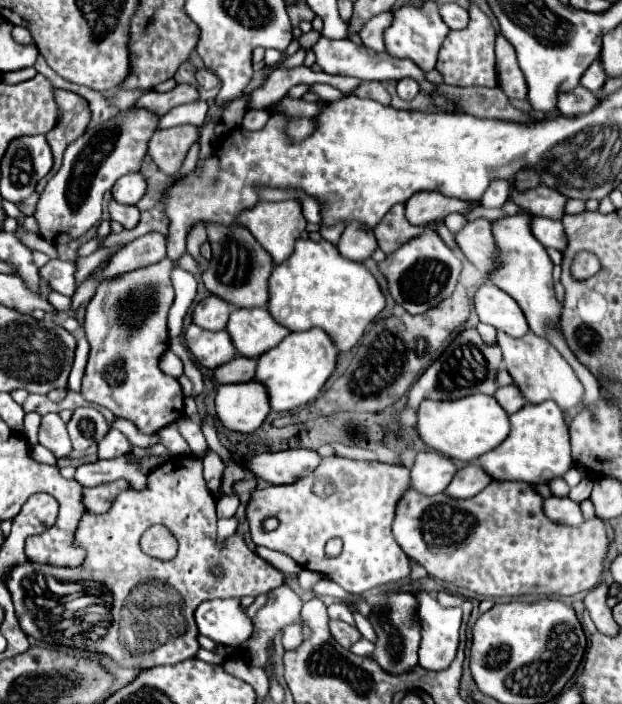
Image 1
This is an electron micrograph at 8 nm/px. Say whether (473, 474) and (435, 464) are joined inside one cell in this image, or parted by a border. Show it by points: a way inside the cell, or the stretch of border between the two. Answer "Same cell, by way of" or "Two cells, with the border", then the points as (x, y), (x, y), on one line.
Two cells, with the border (445, 492), (445, 490), (448, 488), (448, 485), (450, 485), (450, 483), (452, 482), (454, 475), (456, 475), (456, 473), (459, 471), (459, 467)

